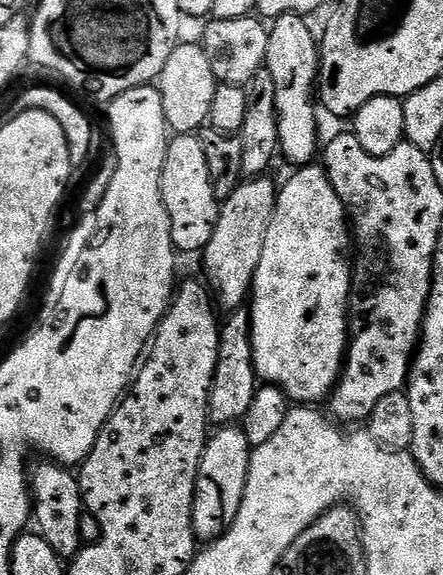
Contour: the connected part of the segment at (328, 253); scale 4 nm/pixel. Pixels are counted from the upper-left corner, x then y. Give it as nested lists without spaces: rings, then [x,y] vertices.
[[[311,164],[309,166],[304,166],[295,169],[293,173],[294,175],[292,175],[286,183],[281,183],[278,192],[278,199],[276,200],[276,208],[272,212],[272,220],[268,224],[268,236],[264,236],[264,252],[260,256],[260,264],[258,265],[258,267],[256,268],[256,272],[254,273],[252,301],[249,303],[248,306],[250,312],[250,331],[252,332],[252,352],[254,353],[254,373],[258,375],[259,379],[261,379],[263,383],[275,386],[278,390],[283,390],[283,392],[286,394],[287,399],[289,399],[291,403],[318,404],[314,402],[320,401],[321,398],[322,401],[329,399],[334,387],[338,385],[338,378],[342,375],[342,364],[346,361],[346,348],[348,345],[348,307],[350,305],[350,279],[352,277],[352,258],[348,251],[351,249],[352,246],[352,234],[351,231],[348,229],[348,215],[346,213],[346,209],[342,206],[340,196],[336,196],[336,192],[334,191],[334,189],[332,188],[332,184],[328,180],[328,176],[326,175],[325,169],[323,169],[321,165]]]

